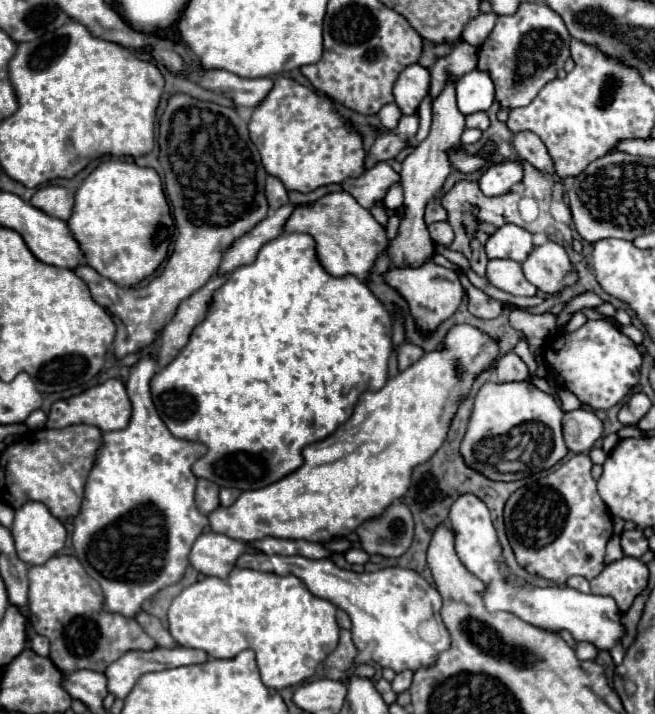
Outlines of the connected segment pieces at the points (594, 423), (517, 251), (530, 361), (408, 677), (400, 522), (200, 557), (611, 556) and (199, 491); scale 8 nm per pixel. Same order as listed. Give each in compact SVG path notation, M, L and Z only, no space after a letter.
M584 408L566 412L562 426L564 426L566 446L576 454L590 450L594 442L602 438L604 432L602 420L592 410L584 410Z
M506 224L490 236L486 244L486 254L488 258L510 258L522 264L530 256L532 248L532 234L528 230L516 224Z
M524 338L514 346L514 352L516 352L516 354L518 354L526 364L528 364L532 378L536 378L536 368L538 368L538 364L536 364L536 360L534 360L534 356L532 356L530 348L528 348L528 342L526 342Z
M400 672L400 674L396 674L396 678L392 680L392 688L394 688L394 692L400 694L400 692L408 690L410 684L412 684L412 676L414 676L414 672Z
M394 502L380 518L362 524L358 536L368 554L380 554L386 558L402 556L414 538L412 514L402 502Z
M210 532L196 538L190 550L190 564L206 576L224 578L232 572L232 568L236 566L236 560L244 552L258 552L258 550L250 548L240 540L232 540L224 534Z
M614 534L614 536L610 538L610 542L608 542L608 550L606 550L604 562L610 564L610 562L614 562L614 560L620 560L622 556L624 556L624 552L622 552L622 548L620 548L620 536Z
M198 480L196 486L196 506L202 514L210 514L212 510L216 510L220 506L220 498L218 498L220 488L216 484L212 484L210 480Z

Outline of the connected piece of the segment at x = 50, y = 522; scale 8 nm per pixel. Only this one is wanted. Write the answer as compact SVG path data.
M28 502L14 514L12 538L16 544L18 558L26 564L44 564L58 550L64 548L68 532L44 504Z

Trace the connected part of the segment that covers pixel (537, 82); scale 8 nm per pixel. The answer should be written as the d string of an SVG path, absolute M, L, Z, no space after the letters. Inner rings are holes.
M524 2L514 16L498 16L494 30L478 50L478 68L492 76L500 108L528 106L544 84L556 80L558 70L570 58L570 40L564 20L542 2Z

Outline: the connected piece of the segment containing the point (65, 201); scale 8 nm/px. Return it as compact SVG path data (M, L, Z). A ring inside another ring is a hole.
M62 186L40 188L32 196L30 204L60 220L68 220L68 216L72 216L72 194Z

